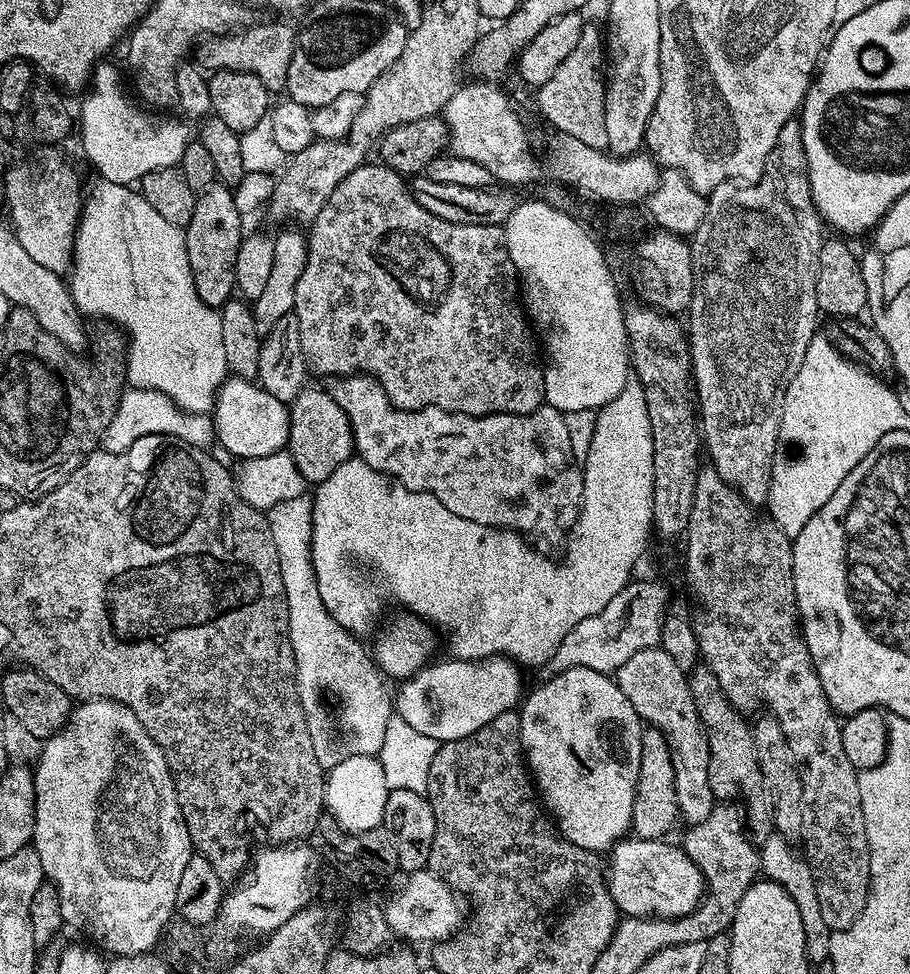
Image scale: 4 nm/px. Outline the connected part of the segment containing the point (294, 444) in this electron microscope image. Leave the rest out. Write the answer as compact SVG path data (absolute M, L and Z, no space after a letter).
M306 386L290 401L286 451L309 485L320 484L342 462L353 459L355 446L348 416L337 406L331 391Z

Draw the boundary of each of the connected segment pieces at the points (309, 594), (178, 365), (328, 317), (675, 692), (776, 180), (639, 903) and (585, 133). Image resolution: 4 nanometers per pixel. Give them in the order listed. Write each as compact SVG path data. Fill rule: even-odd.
M302 495L296 498L290 498L288 501L283 501L281 504L272 507L271 511L267 513L266 519L268 521L268 529L270 534L274 538L274 550L278 550L278 566L280 567L280 573L282 574L282 586L286 590L286 602L288 603L288 633L290 634L290 642L292 643L292 649L294 650L294 658L296 659L296 685L298 686L298 694L300 695L300 701L304 707L304 713L306 714L306 722L308 723L308 729L310 730L310 738L314 742L314 754L320 759L321 765L328 766L333 762L340 760L341 757L352 755L368 755L379 757L382 750L382 738L386 738L386 726L391 722L394 715L394 700L390 695L390 688L386 683L386 677L383 672L376 666L375 659L363 648L361 641L352 633L348 632L334 619L330 613L326 610L326 606L322 602L322 598L318 594L318 586L316 585L316 579L314 578L314 570L312 569L312 502L307 495ZM329 692L332 696L337 696L340 699L340 706L338 708L338 716L340 718L340 730L332 728L332 718L328 714L328 708L324 705L324 694Z
M100 180L92 188L92 193L87 193L82 204L80 219L76 226L76 243L72 245L72 263L70 265L70 291L77 308L85 317L101 316L104 320L113 320L121 324L128 331L132 339L132 353L126 356L126 380L131 387L145 388L146 390L158 390L169 396L178 408L185 412L203 412L205 414L213 411L216 402L216 393L220 391L221 384L229 375L228 363L226 362L226 350L222 347L222 322L217 309L211 308L209 304L200 301L200 295L196 293L196 283L190 270L190 258L186 254L186 242L184 241L184 229L174 222L166 222L150 202L140 195L135 187L126 184L111 184L109 180Z
M360 164L354 170L350 170L350 174L346 174L346 178L338 182L338 186L334 186L334 194L326 198L326 206L318 210L318 218L314 218L307 229L306 270L302 270L302 278L298 278L294 294L294 311L298 318L298 334L302 334L305 364L313 373L321 372L324 376L332 376L331 378L357 374L373 376L382 386L392 407L402 410L441 408L447 412L461 412L467 416L493 416L499 412L515 416L530 414L545 403L544 364L537 337L522 303L522 289L518 283L516 267L504 241L503 227L499 224L459 224L448 222L446 218L438 218L430 214L430 210L418 206L404 180L405 177L401 173L387 168L385 164Z
M657 646L638 650L638 654L633 654L628 661L622 662L622 666L616 668L614 679L616 685L622 690L622 694L626 694L626 698L630 698L630 706L634 706L641 721L664 733L674 766L674 790L676 791L676 805L680 807L680 816L683 823L685 820L685 825L701 824L706 818L706 814L710 814L714 803L714 797L710 790L710 750L706 742L704 727L698 718L698 710L694 706L694 698L690 694L685 669L680 668L678 662L674 662L674 658L670 658L670 654L666 654L664 648Z
M793 118L782 126L778 134L778 143L766 158L764 172L755 182L729 182L718 186L707 193L708 205L706 218L702 218L702 226L690 237L692 245L692 269L694 270L694 294L686 313L686 335L688 349L692 355L692 379L694 381L694 395L698 401L698 424L702 429L702 444L706 449L706 456L710 459L711 467L716 473L740 493L740 497L753 506L763 505L768 499L768 487L772 481L772 459L776 457L776 445L780 442L780 423L786 390L798 374L798 366L802 366L802 358L806 358L806 346L810 346L812 337L817 335L816 316L816 271L818 270L818 254L826 239L825 225L820 213L817 212L812 201L812 191L808 181L808 163L802 143L802 130L799 119Z
M625 838L612 845L610 855L607 857L609 860L606 860L606 879L610 898L614 898L616 907L625 917L639 916L641 918L656 917L662 920L677 920L679 916L690 914L704 899L706 885L700 868L684 853L684 849L679 843L668 843L667 839Z
M585 26L582 35L578 37L578 43L574 50L562 61L562 66L550 74L550 82L543 84L535 93L540 108L548 112L548 120L553 124L553 129L570 134L570 138L578 138L578 142L586 142L586 146L607 149L606 142L606 114L604 113L604 85L605 77L602 73L606 68L606 40L600 32L592 26Z

